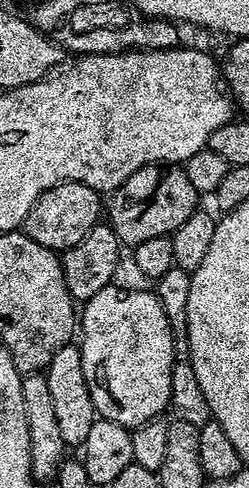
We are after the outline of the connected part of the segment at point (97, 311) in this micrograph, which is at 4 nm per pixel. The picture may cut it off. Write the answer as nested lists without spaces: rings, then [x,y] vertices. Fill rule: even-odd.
[[[119,284],[102,288],[98,296],[83,303],[78,318],[78,345],[82,368],[86,372],[86,384],[90,388],[90,400],[94,400],[94,408],[99,417],[135,428],[152,418],[161,417],[165,413],[163,410],[169,409],[174,339],[166,320],[166,312],[162,312],[162,304],[151,289],[123,290]]]

